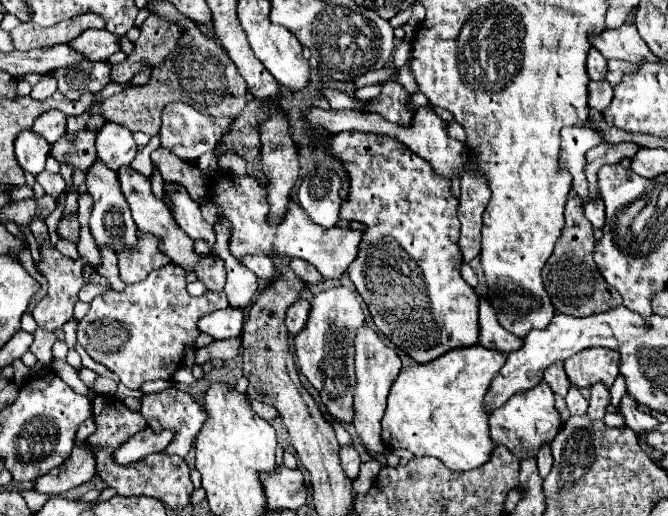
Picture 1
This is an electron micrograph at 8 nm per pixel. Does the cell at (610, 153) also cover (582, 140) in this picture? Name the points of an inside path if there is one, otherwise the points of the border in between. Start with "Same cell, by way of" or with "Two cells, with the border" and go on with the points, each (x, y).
Two cells, with the border (588, 200), (588, 184), (584, 173), (586, 166), (585, 156), (591, 148), (603, 142)

